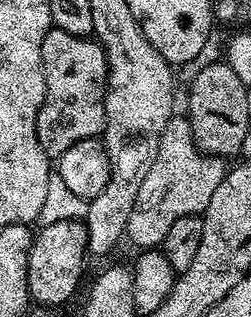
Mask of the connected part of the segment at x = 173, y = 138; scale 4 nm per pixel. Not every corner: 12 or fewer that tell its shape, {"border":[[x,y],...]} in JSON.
{"border":[[174,114],[126,222],[138,249],[201,216],[228,167]]}

